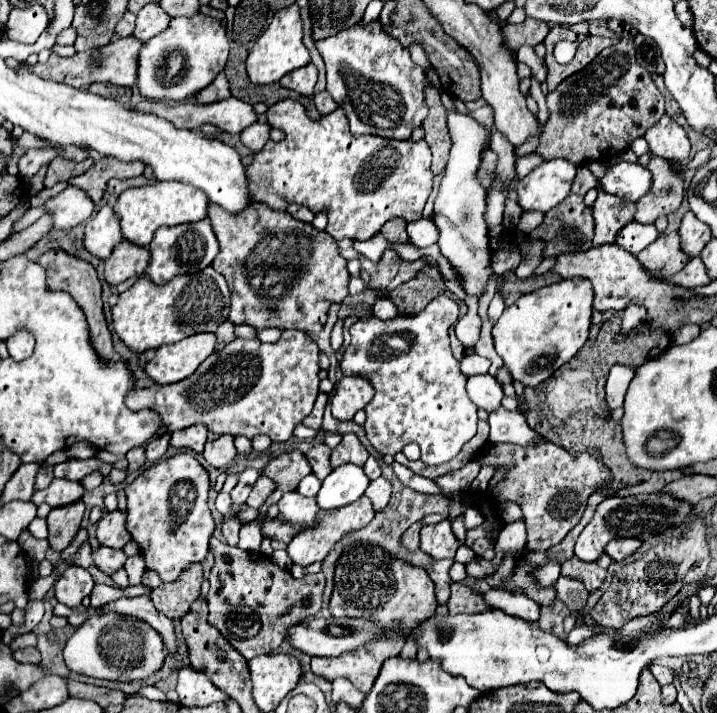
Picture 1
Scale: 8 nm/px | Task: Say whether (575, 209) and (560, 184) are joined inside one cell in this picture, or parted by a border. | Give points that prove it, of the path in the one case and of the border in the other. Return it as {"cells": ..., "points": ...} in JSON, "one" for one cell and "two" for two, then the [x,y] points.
{"cells":"two","points":[[545,213],[569,196],[578,167]]}

